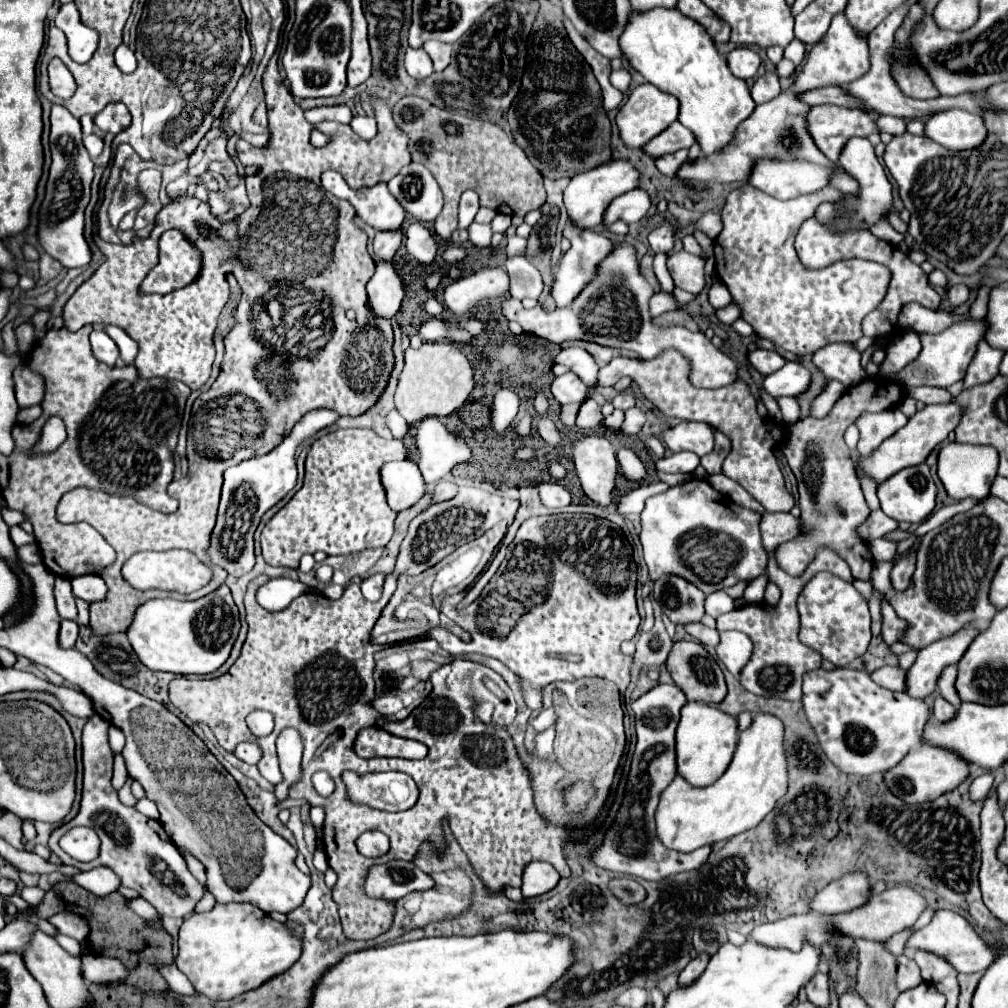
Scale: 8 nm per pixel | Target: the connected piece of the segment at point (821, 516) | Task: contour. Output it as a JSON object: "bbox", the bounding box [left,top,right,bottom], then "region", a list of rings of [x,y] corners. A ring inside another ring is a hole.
{"bbox":[775,378,903,582],"region":[[[865,378],[863,382],[851,386],[833,406],[833,410],[817,420],[817,418],[799,418],[799,406],[795,398],[777,398],[777,404],[783,412],[783,420],[791,424],[787,428],[787,436],[781,442],[781,452],[785,454],[797,482],[799,482],[799,508],[801,508],[801,532],[795,540],[779,544],[775,548],[775,560],[779,568],[791,576],[801,576],[803,570],[811,564],[819,548],[831,548],[839,554],[851,568],[853,578],[871,582],[873,570],[873,554],[867,542],[859,536],[857,526],[861,526],[867,516],[869,508],[865,504],[859,478],[855,474],[853,460],[849,456],[849,448],[843,440],[843,434],[849,424],[855,422],[859,412],[863,410],[885,410],[893,408],[903,400],[901,384],[879,378],[877,384],[873,378]]]}

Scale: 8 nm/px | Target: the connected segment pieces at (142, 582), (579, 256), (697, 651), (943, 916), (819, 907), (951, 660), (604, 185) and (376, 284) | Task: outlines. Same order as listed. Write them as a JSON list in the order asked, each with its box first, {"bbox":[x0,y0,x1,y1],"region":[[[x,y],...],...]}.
[{"bbox":[123,550,211,594],"region":[[[167,550],[167,552],[139,552],[129,558],[129,562],[123,566],[123,578],[135,588],[135,590],[169,590],[169,592],[181,592],[189,594],[193,590],[203,588],[211,580],[211,570],[201,564],[195,554],[187,550]]]},{"bbox":[551,226,613,308],"region":[[[565,226],[565,232],[563,232],[565,238],[571,240],[571,248],[563,254],[561,258],[561,264],[559,264],[559,270],[555,276],[555,280],[552,286],[551,295],[557,308],[565,308],[569,306],[575,296],[581,294],[581,290],[591,282],[595,280],[597,276],[597,270],[599,270],[599,264],[611,254],[613,250],[613,242],[601,234],[595,234],[595,232],[577,232],[573,226]]]},{"bbox":[665,640,727,704],"region":[[[695,640],[675,642],[669,656],[667,656],[667,660],[665,660],[665,666],[667,666],[667,672],[671,674],[673,682],[687,696],[687,700],[717,704],[717,702],[723,700],[723,694],[727,694],[727,686],[725,686],[725,678],[723,678],[721,668],[713,660],[713,656],[703,648],[703,644],[699,644]]]},{"bbox":[905,910,995,972],"region":[[[937,910],[933,920],[925,928],[911,934],[905,948],[909,952],[925,950],[935,956],[943,956],[957,972],[983,972],[995,960],[995,950],[975,934],[975,930],[969,926],[969,922],[963,916],[951,910]]]},{"bbox":[811,874,871,914],"region":[[[847,874],[823,890],[815,894],[811,900],[811,910],[819,914],[837,914],[837,912],[849,912],[851,908],[859,908],[869,898],[871,882],[865,874]]]},{"bbox":[905,626,979,698],"region":[[[967,626],[957,632],[957,636],[949,636],[945,640],[937,640],[935,644],[919,650],[917,660],[907,670],[905,694],[911,698],[925,698],[937,688],[937,678],[947,664],[955,664],[965,654],[971,640],[979,634],[977,628]]]},{"bbox":[563,160,639,230],"region":[[[609,160],[589,172],[581,172],[579,176],[573,176],[565,190],[565,196],[563,196],[567,214],[569,214],[569,220],[573,222],[573,226],[577,230],[597,228],[601,224],[607,204],[611,204],[611,200],[615,196],[621,196],[623,192],[633,190],[637,186],[637,178],[639,178],[639,172],[627,160]]]},{"bbox":[367,262,403,320],"region":[[[377,262],[377,272],[367,282],[369,312],[373,318],[391,320],[403,300],[403,284],[391,262]]]}]

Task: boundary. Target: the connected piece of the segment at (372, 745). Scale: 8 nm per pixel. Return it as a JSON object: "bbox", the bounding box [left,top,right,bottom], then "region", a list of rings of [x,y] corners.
{"bbox":[355,728,427,758],"region":[[[365,728],[355,740],[355,752],[361,758],[395,756],[395,758],[425,758],[427,746],[417,740],[397,738],[381,728]]]}

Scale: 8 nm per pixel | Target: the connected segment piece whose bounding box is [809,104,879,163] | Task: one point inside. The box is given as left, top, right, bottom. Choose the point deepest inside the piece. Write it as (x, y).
(832, 127)

